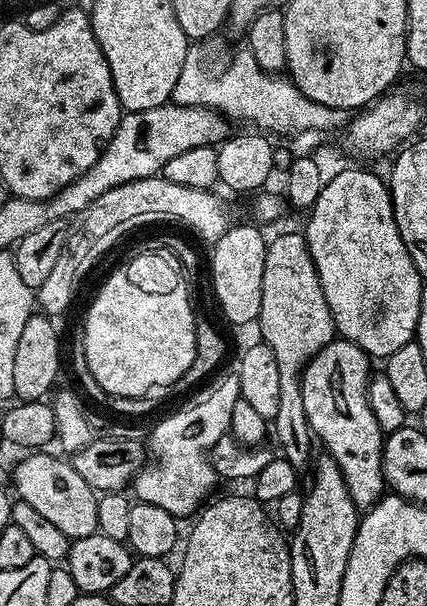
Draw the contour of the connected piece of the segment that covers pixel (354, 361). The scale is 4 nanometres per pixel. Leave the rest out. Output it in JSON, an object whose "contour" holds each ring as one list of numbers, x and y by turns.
{"contour":[[343,338,333,339,318,355,304,368,302,382,302,402,306,405,306,418,312,427,313,437,324,443,323,451,331,456,332,460,342,470,342,478,350,490,350,498,357,509,368,510,372,505,381,503,386,492,384,471,382,470,382,454,384,453,385,433,378,426,378,418,368,405,368,372,370,357,358,345,352,344]]}

